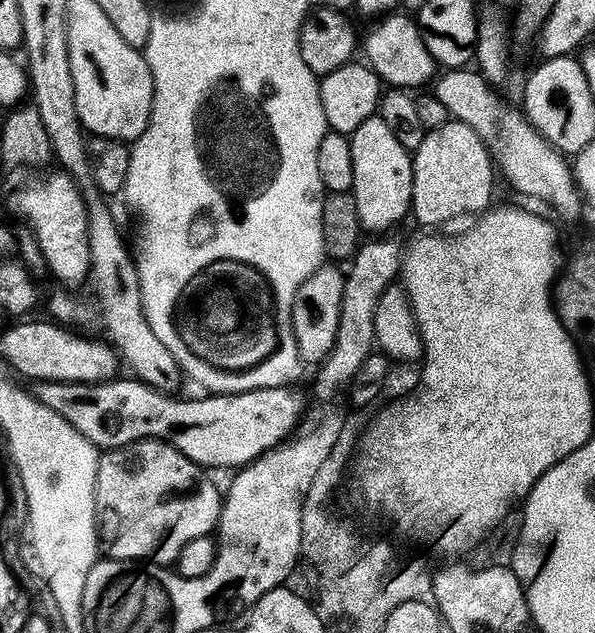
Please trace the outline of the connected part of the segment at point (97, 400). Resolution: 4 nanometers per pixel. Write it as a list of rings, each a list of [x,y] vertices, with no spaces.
[[[134,376],[116,377],[110,382],[35,382],[35,394],[33,390],[34,401],[40,406],[49,408],[52,414],[59,417],[59,421],[69,424],[77,432],[81,432],[81,436],[85,436],[85,440],[89,440],[89,444],[93,444],[96,450],[106,452],[116,450],[122,446],[128,446],[134,442],[143,442],[147,438],[155,438],[158,442],[169,442],[172,446],[176,446],[178,450],[189,460],[199,463],[204,468],[210,466],[235,466],[234,468],[242,468],[250,464],[253,460],[257,460],[265,452],[269,452],[275,446],[278,446],[292,437],[293,431],[300,425],[299,417],[303,414],[303,398],[299,394],[294,394],[294,389],[286,386],[278,386],[277,388],[261,388],[260,390],[250,390],[244,394],[207,394],[199,396],[203,398],[187,398],[182,402],[179,396],[164,394],[162,390],[155,390],[152,386],[146,386],[144,382],[140,382]]]

